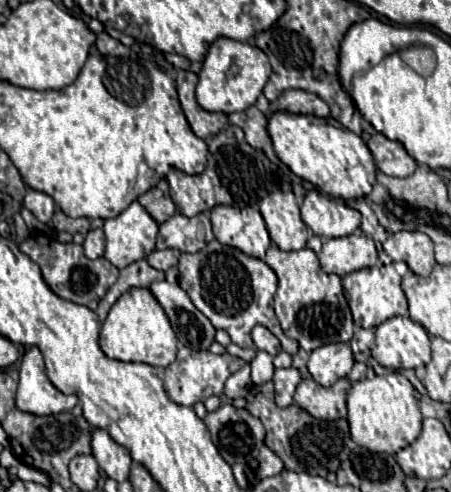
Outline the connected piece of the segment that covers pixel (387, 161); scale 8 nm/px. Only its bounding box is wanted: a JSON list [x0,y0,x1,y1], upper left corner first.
[368,134,416,176]

